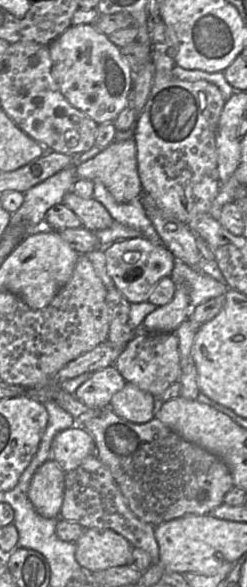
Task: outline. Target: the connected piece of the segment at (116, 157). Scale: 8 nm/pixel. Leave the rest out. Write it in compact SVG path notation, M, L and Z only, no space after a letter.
M134 138L113 141L94 158L74 165L76 178L101 180L119 203L141 198L143 187L138 175Z

